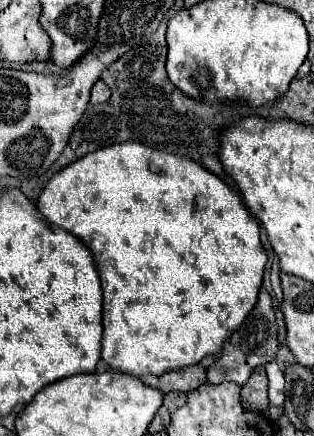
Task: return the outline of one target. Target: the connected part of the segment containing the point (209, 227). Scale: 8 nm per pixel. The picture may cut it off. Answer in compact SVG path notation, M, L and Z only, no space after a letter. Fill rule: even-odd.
M123 142L101 148L97 152L85 154L83 158L67 164L63 170L53 174L43 192L37 198L37 210L45 216L45 220L53 226L59 226L79 238L93 254L95 268L99 270L101 288L103 288L103 340L101 340L101 358L113 370L131 374L131 376L147 376L147 374L165 374L169 370L177 370L183 366L199 364L203 356L217 354L221 344L241 326L245 316L257 302L257 294L263 280L263 270L267 262L267 254L259 240L257 220L243 206L237 192L233 192L221 178L205 170L193 160L179 158L141 142Z

